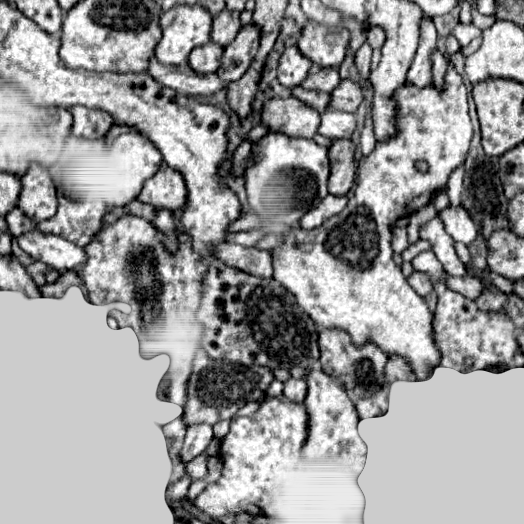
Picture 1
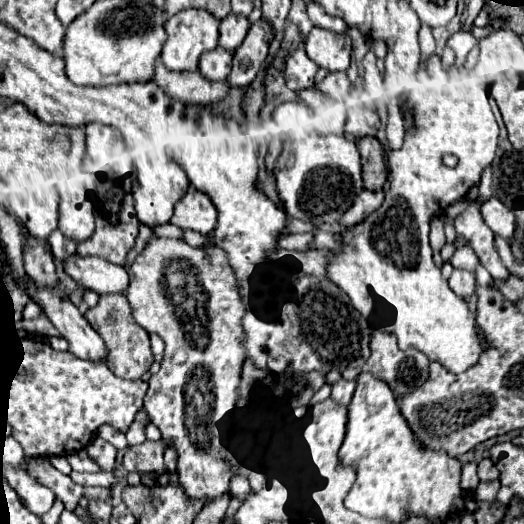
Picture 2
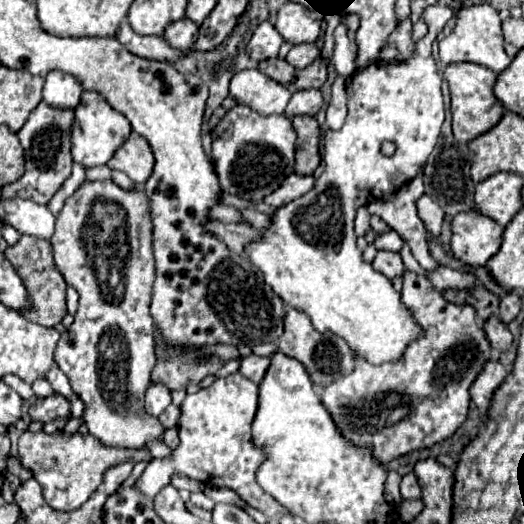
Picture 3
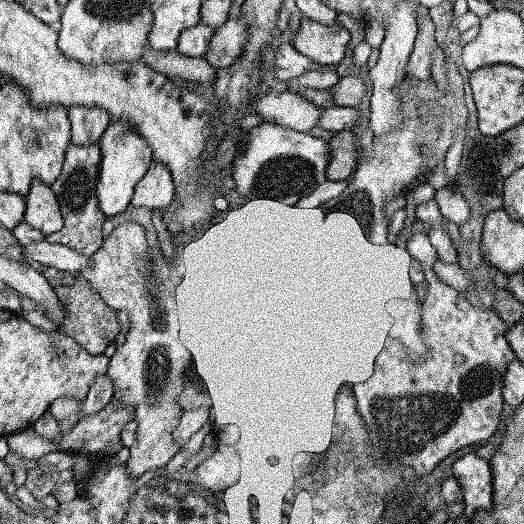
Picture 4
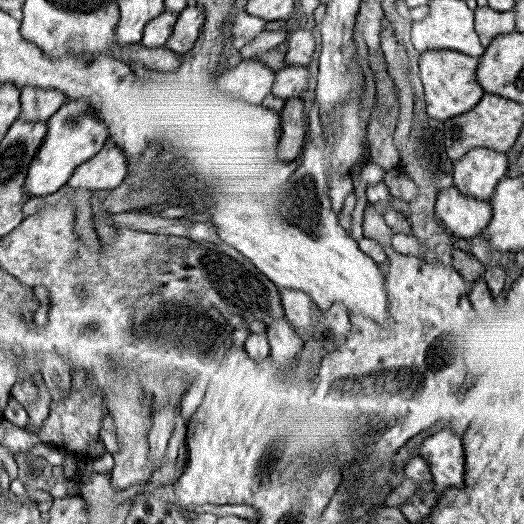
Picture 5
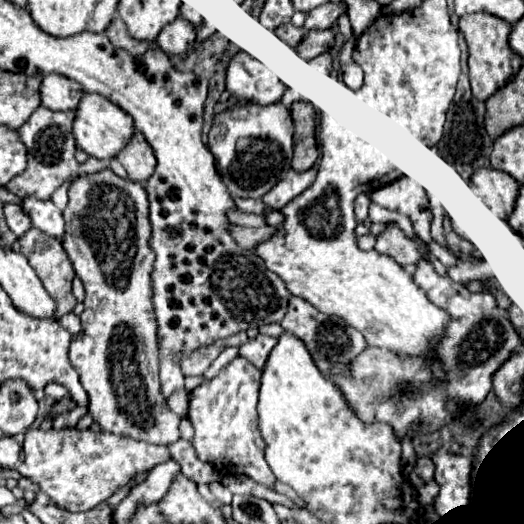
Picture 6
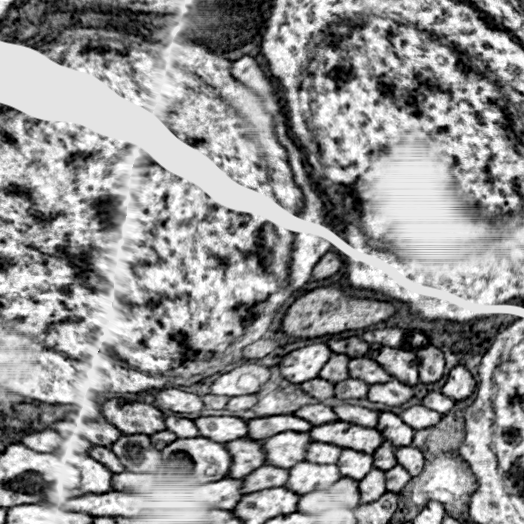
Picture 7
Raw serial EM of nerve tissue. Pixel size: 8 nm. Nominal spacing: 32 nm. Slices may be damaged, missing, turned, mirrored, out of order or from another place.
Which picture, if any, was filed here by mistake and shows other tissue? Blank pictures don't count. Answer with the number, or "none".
7

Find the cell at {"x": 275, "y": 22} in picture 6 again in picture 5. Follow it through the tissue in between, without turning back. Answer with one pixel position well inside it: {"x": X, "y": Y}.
{"x": 245, "y": 29}

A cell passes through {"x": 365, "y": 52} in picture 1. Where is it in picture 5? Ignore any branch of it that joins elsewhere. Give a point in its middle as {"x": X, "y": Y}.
{"x": 310, "y": 4}

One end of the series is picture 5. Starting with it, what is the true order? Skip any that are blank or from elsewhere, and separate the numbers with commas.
5, 4, 1, 2, 3, 6

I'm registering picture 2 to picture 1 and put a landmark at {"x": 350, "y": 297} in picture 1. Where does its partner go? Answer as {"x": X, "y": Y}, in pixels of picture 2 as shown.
{"x": 397, "y": 298}

